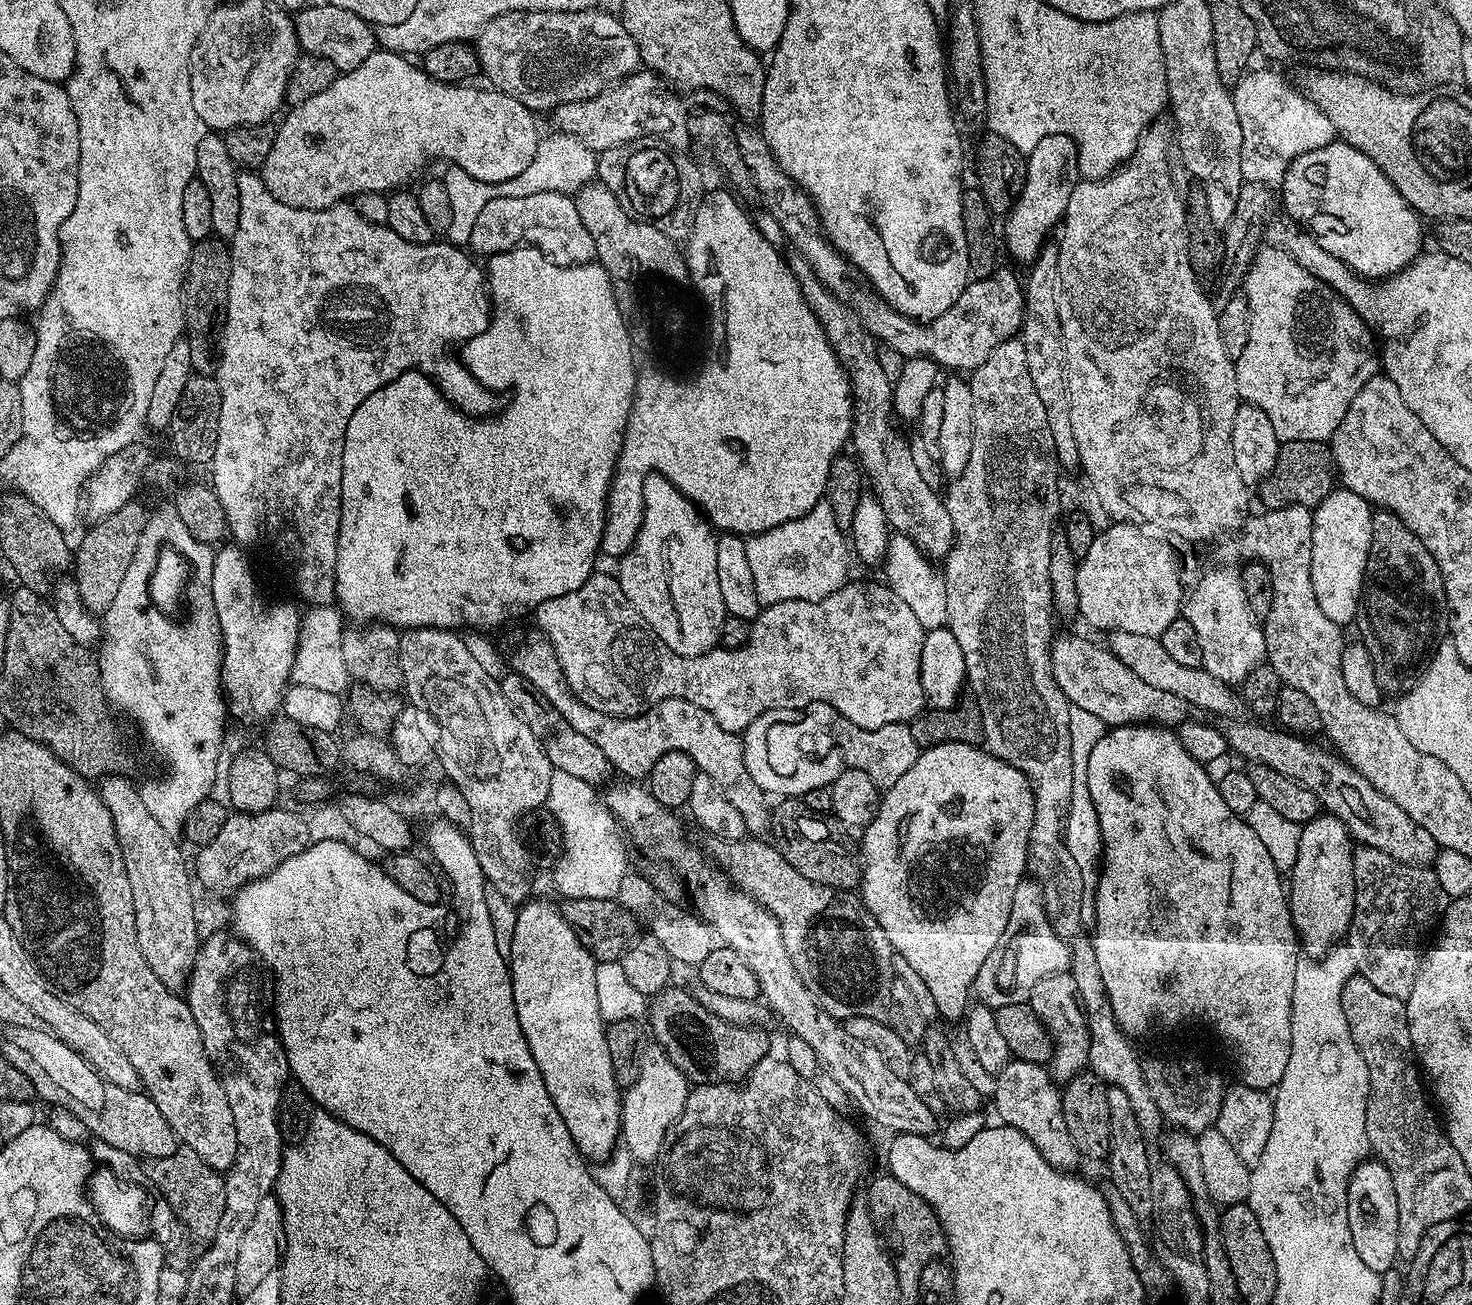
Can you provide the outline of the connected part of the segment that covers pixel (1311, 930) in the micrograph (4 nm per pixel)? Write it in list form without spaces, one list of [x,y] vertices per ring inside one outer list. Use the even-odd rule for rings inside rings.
[[[1321,814],[1300,830],[1298,862],[1294,862],[1286,888],[1292,924],[1303,951],[1319,958],[1347,937],[1354,914],[1354,841],[1351,832],[1336,816]]]

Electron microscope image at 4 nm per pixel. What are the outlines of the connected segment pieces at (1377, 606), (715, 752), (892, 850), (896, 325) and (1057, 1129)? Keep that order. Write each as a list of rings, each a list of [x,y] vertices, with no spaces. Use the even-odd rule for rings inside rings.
[[[1376,510],[1372,513],[1372,541],[1364,571],[1364,590],[1360,593],[1359,601],[1360,611],[1354,624],[1355,627],[1360,627],[1359,639],[1366,650],[1370,650],[1374,678],[1378,678],[1381,693],[1403,694],[1423,673],[1442,633],[1448,627],[1448,614],[1438,562],[1434,562],[1430,550],[1422,546],[1419,538],[1408,529],[1406,522],[1387,510]]]
[[[531,630],[516,644],[516,649],[512,652],[512,662],[510,658],[510,668],[513,673],[521,675],[526,682],[530,684],[545,696],[554,709],[562,714],[567,723],[578,730],[585,738],[590,738],[598,749],[602,750],[611,767],[616,772],[620,771],[624,778],[644,778],[652,771],[654,762],[658,762],[658,758],[662,758],[662,754],[667,752],[684,752],[690,759],[696,763],[697,769],[709,776],[714,783],[720,787],[720,792],[730,802],[730,806],[734,806],[734,810],[738,810],[738,814],[742,814],[742,822],[744,823],[745,833],[751,834],[753,837],[760,838],[769,831],[770,828],[770,800],[763,790],[758,786],[758,782],[754,782],[754,778],[750,778],[750,770],[746,770],[746,758],[744,757],[744,742],[737,733],[730,730],[722,730],[722,726],[718,726],[718,722],[714,722],[714,718],[706,710],[702,710],[702,706],[694,706],[694,702],[686,702],[682,698],[666,698],[657,704],[651,704],[645,712],[637,716],[611,716],[610,714],[602,714],[598,710],[594,710],[590,706],[586,706],[586,702],[582,702],[568,689],[568,685],[564,683],[564,675],[562,674],[562,662],[558,662],[558,654],[554,650],[554,646],[550,646],[550,642],[539,630]]]
[[[950,742],[923,749],[914,766],[910,766],[910,770],[906,770],[906,774],[902,774],[902,778],[898,778],[898,782],[894,782],[894,786],[887,788],[881,795],[880,808],[872,821],[862,830],[864,841],[859,841],[858,844],[862,853],[862,875],[858,895],[868,907],[868,913],[878,922],[878,926],[886,930],[886,938],[890,938],[893,953],[899,959],[910,962],[910,970],[914,970],[914,974],[918,974],[918,978],[922,978],[922,982],[927,986],[931,1003],[936,1003],[937,1010],[948,1020],[960,1022],[968,1015],[970,1001],[974,996],[972,984],[982,976],[985,971],[983,963],[986,958],[994,955],[1000,939],[1008,932],[1010,910],[1014,906],[1014,890],[1018,890],[1021,880],[1026,876],[1028,839],[1033,818],[1034,794],[1022,770],[1014,770],[1014,766],[1002,762],[983,747]]]
[[[737,123],[735,125],[736,141],[740,143],[742,158],[746,160],[746,167],[750,170],[753,189],[764,195],[763,211],[774,214],[774,218],[778,218],[778,226],[782,226],[787,243],[789,245],[792,243],[796,247],[793,249],[799,256],[806,258],[806,262],[810,262],[814,274],[818,276],[818,281],[822,282],[829,291],[833,292],[846,307],[849,307],[857,315],[862,326],[872,335],[878,345],[890,346],[890,350],[898,350],[898,354],[902,354],[906,358],[927,356],[941,369],[952,368],[948,370],[955,370],[960,374],[971,374],[978,366],[982,366],[982,362],[986,362],[986,358],[990,358],[990,350],[994,346],[998,346],[1003,340],[1013,339],[1019,333],[1024,322],[1022,280],[1021,277],[1016,277],[1014,273],[1007,272],[1004,266],[997,267],[996,271],[991,272],[984,280],[969,279],[967,286],[962,290],[962,294],[958,294],[958,302],[954,302],[954,306],[950,306],[950,310],[946,310],[946,314],[934,318],[931,322],[924,323],[919,320],[911,320],[909,316],[904,316],[898,310],[890,307],[872,289],[871,284],[860,281],[861,274],[858,269],[841,252],[837,252],[834,245],[828,242],[827,236],[821,229],[820,215],[816,212],[814,202],[809,198],[807,192],[803,192],[793,182],[790,174],[786,174],[782,170],[782,166],[776,161],[770,146],[766,142],[764,133],[760,131],[759,127],[752,125],[751,128],[748,125],[751,123],[740,123],[744,124]]]
[[[1011,1059],[1000,1072],[995,1073],[996,1112],[1007,1127],[1018,1130],[1030,1138],[1035,1148],[1048,1165],[1054,1165],[1060,1171],[1071,1171],[1080,1155],[1074,1140],[1070,1138],[1070,1130],[1066,1130],[1066,1118],[1062,1118],[1062,1092],[1057,1081],[1053,1080],[1049,1069],[1042,1064]]]

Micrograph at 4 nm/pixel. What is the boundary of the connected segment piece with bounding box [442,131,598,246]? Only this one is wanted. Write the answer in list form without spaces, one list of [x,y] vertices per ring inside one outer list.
[[[553,131],[552,136],[545,135],[541,139],[538,150],[534,154],[534,162],[518,174],[518,178],[510,178],[501,184],[487,184],[478,182],[466,174],[466,170],[452,166],[448,173],[442,176],[446,186],[447,195],[450,198],[451,219],[446,233],[447,243],[457,246],[467,245],[470,238],[470,230],[474,230],[474,218],[482,211],[486,202],[496,199],[497,196],[509,196],[510,198],[522,198],[525,194],[538,194],[539,192],[566,192],[575,194],[588,184],[597,179],[596,162],[597,153],[592,152],[578,138],[574,138],[565,132]]]

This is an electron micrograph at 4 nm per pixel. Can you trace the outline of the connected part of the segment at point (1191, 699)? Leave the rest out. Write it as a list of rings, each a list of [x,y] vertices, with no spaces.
[[[1113,631],[1109,640],[1106,640],[1107,647],[1118,657],[1124,665],[1142,682],[1154,686],[1154,690],[1166,690],[1166,694],[1178,694],[1178,698],[1186,698],[1186,702],[1193,708],[1202,708],[1206,712],[1214,712],[1218,716],[1236,718],[1241,715],[1242,700],[1236,696],[1229,685],[1223,684],[1214,674],[1210,674],[1202,666],[1181,666],[1162,646],[1162,642],[1155,636],[1146,634],[1130,634],[1129,632]]]

